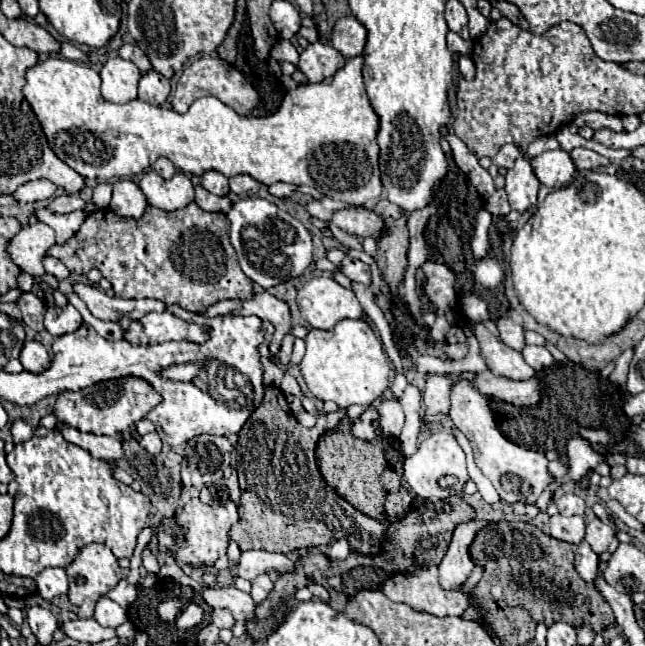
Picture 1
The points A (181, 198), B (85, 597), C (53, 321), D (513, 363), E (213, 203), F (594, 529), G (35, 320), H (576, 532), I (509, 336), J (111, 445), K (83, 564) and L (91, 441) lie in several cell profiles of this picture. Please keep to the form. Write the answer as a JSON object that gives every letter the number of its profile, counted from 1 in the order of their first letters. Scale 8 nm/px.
{"A":1,"B":2,"C":3,"D":4,"E":5,"F":6,"G":7,"H":8,"I":9,"J":10,"K":2,"L":10}

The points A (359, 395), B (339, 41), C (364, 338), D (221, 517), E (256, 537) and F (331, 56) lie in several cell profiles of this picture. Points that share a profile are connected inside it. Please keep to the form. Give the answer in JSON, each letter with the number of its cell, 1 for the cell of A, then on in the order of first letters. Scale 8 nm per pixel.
{"A":1,"B":2,"C":1,"D":3,"E":4,"F":5}

